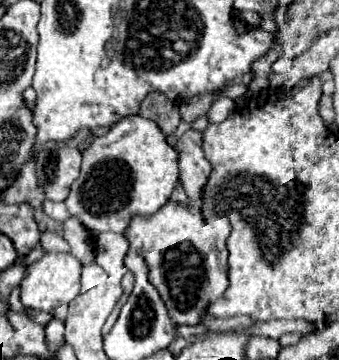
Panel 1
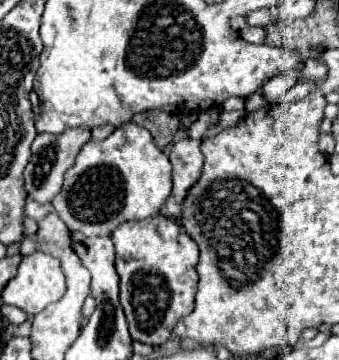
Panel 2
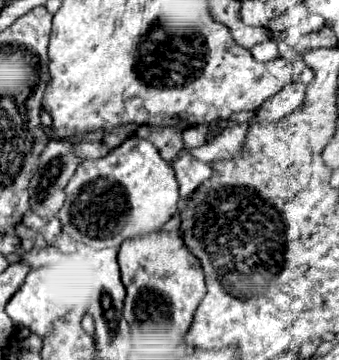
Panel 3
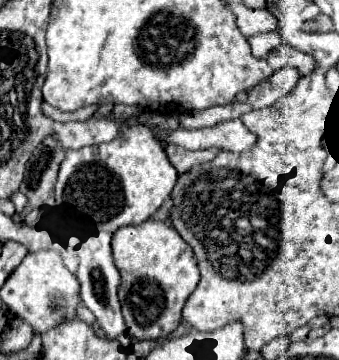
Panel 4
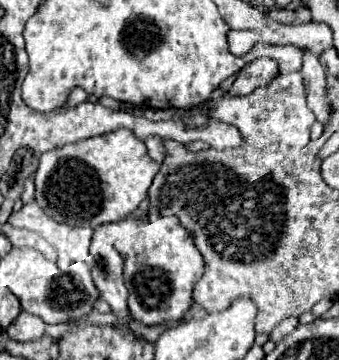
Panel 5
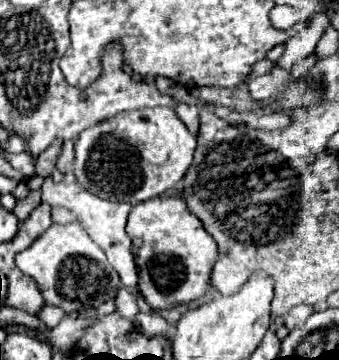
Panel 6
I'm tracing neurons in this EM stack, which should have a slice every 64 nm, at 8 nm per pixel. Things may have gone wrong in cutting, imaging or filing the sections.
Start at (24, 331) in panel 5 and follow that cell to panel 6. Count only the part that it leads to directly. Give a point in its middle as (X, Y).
(52, 316)

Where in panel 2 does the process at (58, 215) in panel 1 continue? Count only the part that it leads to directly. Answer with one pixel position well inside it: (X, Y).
(33, 210)

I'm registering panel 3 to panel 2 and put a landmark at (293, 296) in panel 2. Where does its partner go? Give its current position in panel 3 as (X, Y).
(299, 309)

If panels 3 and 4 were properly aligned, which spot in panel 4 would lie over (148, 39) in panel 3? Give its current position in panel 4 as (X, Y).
(143, 25)

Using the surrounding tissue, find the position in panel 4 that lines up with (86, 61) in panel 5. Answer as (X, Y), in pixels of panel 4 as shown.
(108, 64)

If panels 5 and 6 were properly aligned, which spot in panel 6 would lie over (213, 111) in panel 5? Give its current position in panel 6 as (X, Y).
(252, 89)

